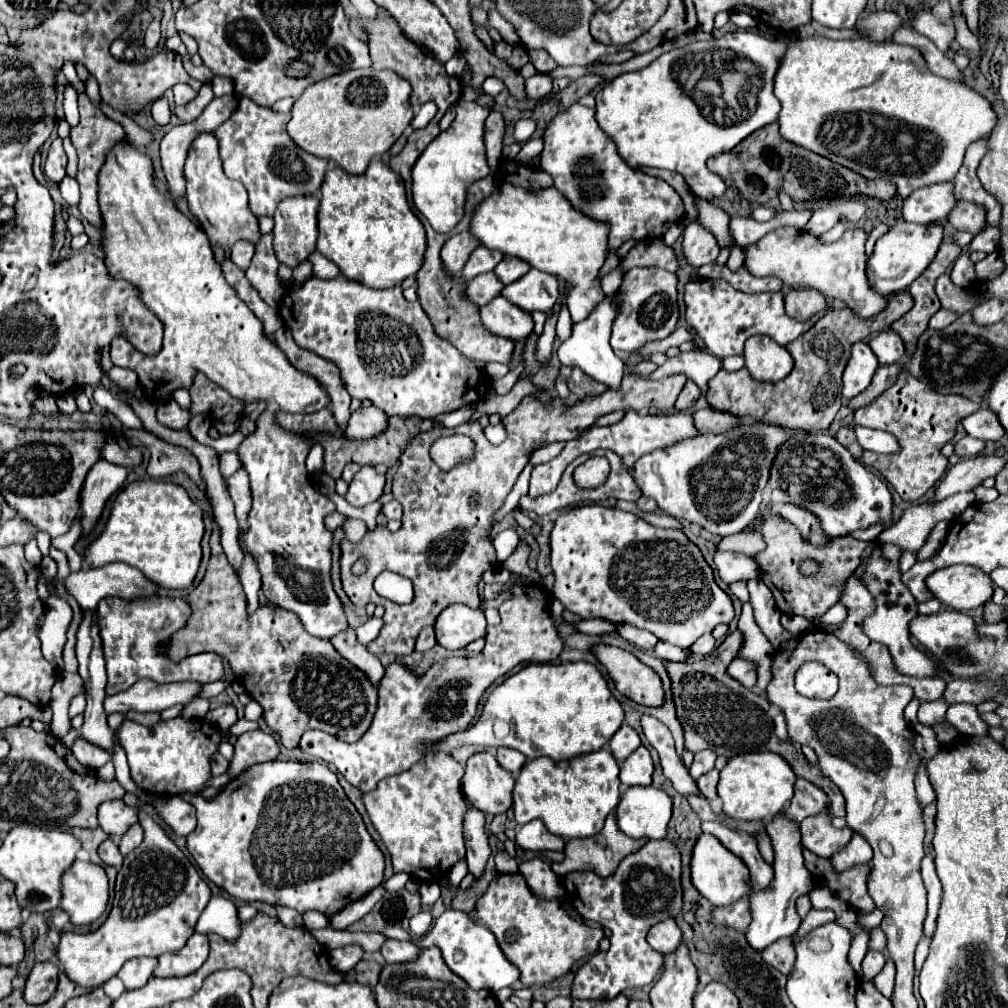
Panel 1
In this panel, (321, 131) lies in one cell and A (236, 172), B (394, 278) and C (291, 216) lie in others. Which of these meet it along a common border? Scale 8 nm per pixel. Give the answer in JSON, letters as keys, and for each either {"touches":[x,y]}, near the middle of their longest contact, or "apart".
{"A":{"touches":[298,145]},"B":{"touches":[347,172]},"C":"apart"}

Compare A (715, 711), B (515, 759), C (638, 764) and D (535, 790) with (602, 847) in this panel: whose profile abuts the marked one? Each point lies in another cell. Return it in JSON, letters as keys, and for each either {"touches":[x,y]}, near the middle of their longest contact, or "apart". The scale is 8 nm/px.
{"A":"apart","B":"apart","C":"apart","D":{"touches":[596,833]}}

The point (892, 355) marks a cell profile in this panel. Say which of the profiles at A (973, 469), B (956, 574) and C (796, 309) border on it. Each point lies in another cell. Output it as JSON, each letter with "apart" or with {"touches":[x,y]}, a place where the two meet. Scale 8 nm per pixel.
{"A":"apart","B":"apart","C":"apart"}

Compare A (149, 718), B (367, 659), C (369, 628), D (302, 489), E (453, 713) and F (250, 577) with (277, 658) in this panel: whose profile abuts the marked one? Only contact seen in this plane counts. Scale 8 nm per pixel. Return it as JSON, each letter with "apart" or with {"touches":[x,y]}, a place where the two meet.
{"A":"apart","B":{"touches":[353,663]},"C":"apart","D":{"touches":[300,620]},"E":{"touches":[338,737]},"F":{"touches":[246,598]}}

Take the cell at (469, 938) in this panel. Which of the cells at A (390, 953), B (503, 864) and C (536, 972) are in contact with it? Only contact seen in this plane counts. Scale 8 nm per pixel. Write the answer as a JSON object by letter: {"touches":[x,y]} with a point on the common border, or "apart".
{"A":{"touches":[407,940]},"B":"apart","C":{"touches":[497,943]}}

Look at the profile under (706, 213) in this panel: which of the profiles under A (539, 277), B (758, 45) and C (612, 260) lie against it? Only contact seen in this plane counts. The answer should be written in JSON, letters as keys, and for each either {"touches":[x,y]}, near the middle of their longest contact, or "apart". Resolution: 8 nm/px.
{"A":"apart","B":{"touches":[704,199]},"C":"apart"}

